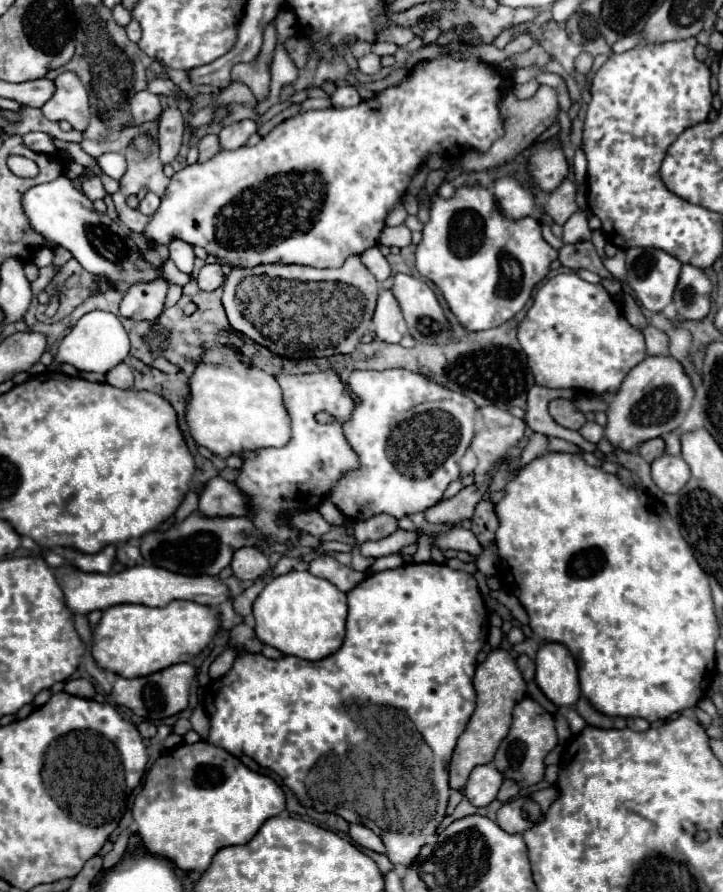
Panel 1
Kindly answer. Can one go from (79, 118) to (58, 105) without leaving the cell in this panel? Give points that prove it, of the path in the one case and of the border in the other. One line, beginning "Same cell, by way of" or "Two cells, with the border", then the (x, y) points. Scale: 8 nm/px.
Same cell, by way of (68, 112)

